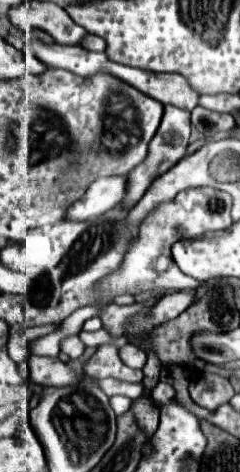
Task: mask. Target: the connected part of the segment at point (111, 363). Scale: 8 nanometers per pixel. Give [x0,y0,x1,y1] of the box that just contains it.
[85,343,143,383]

